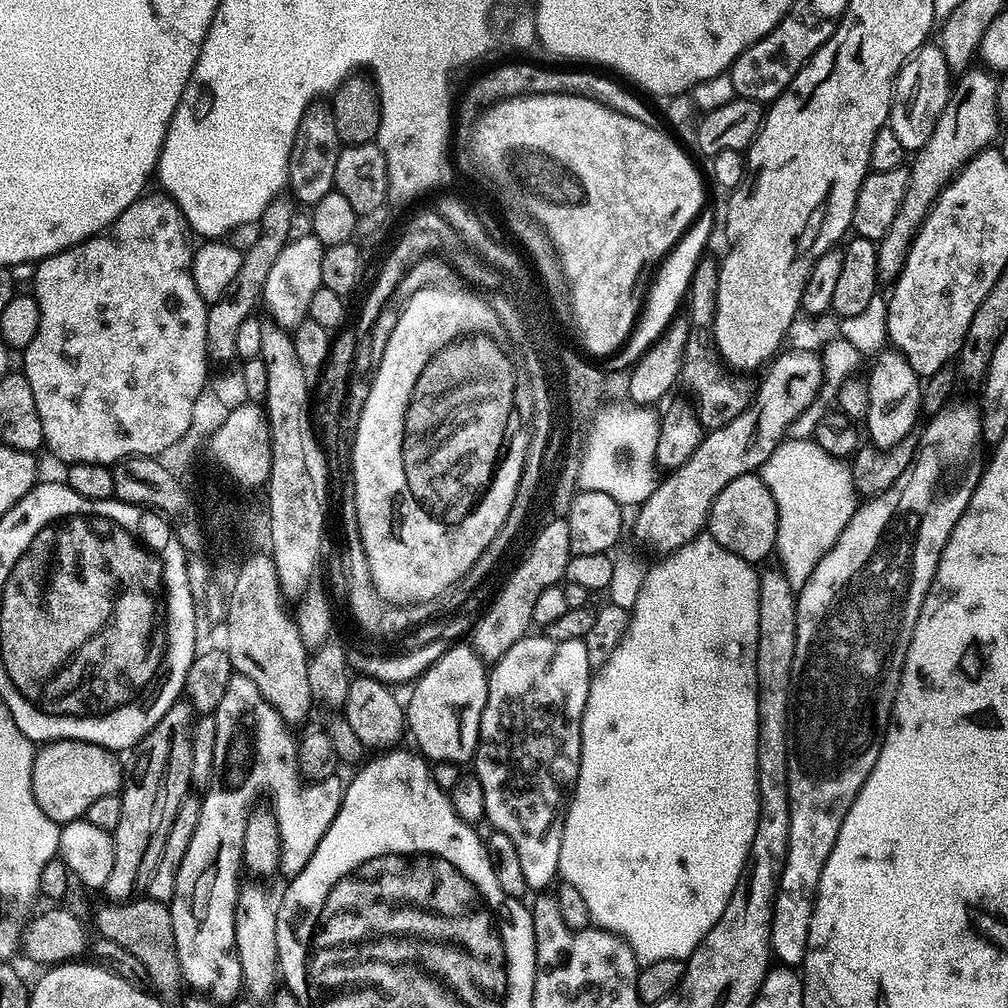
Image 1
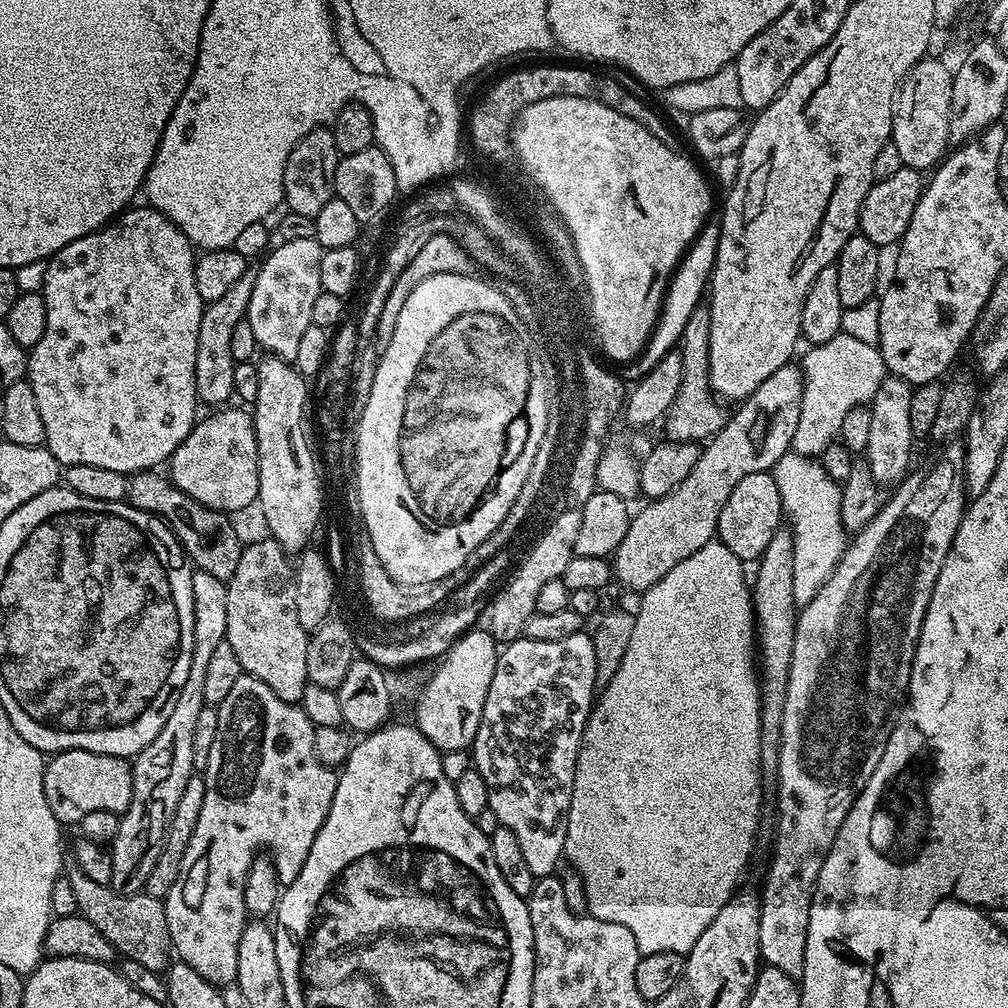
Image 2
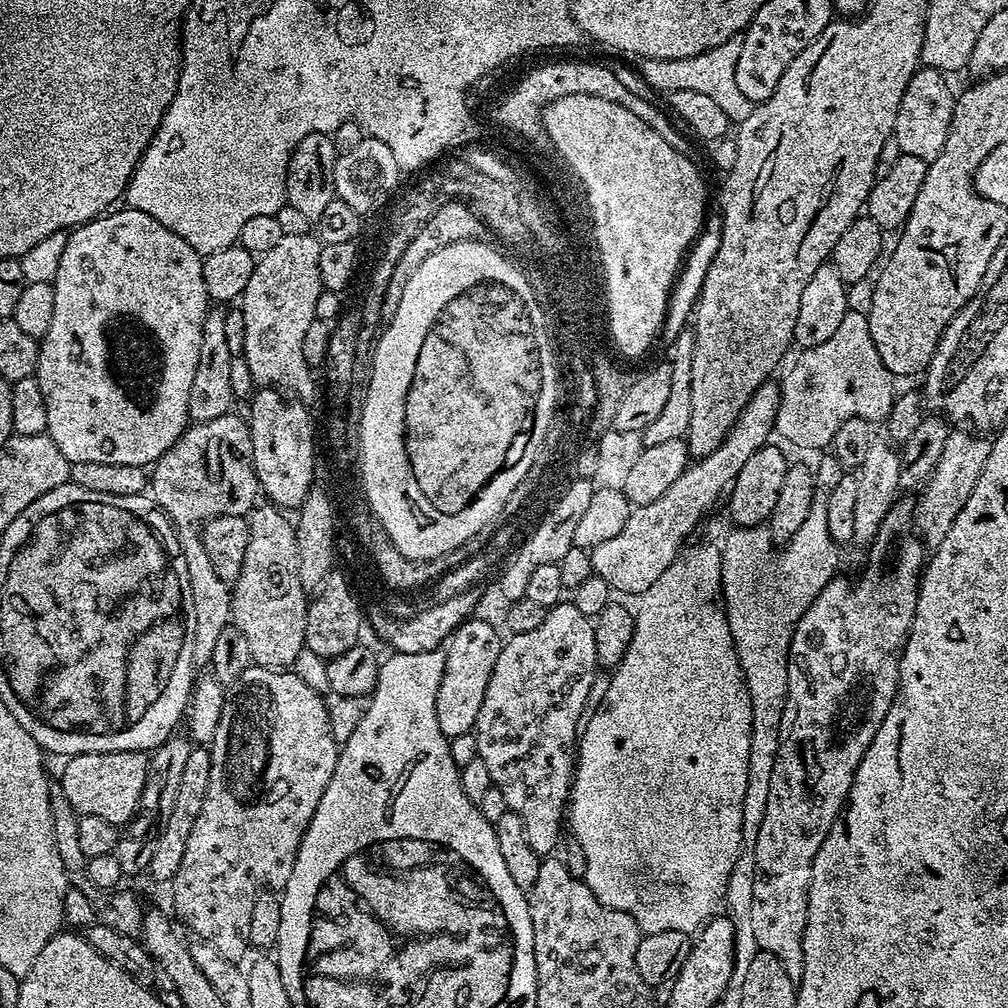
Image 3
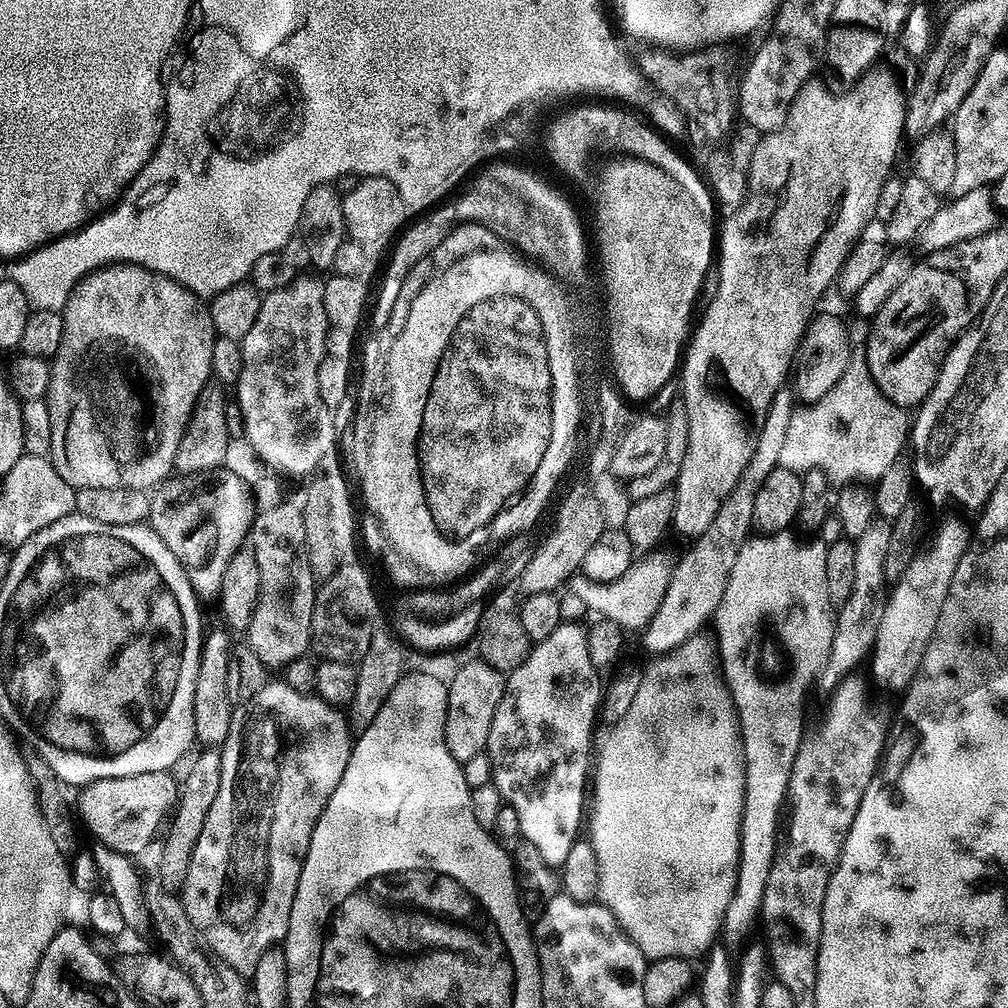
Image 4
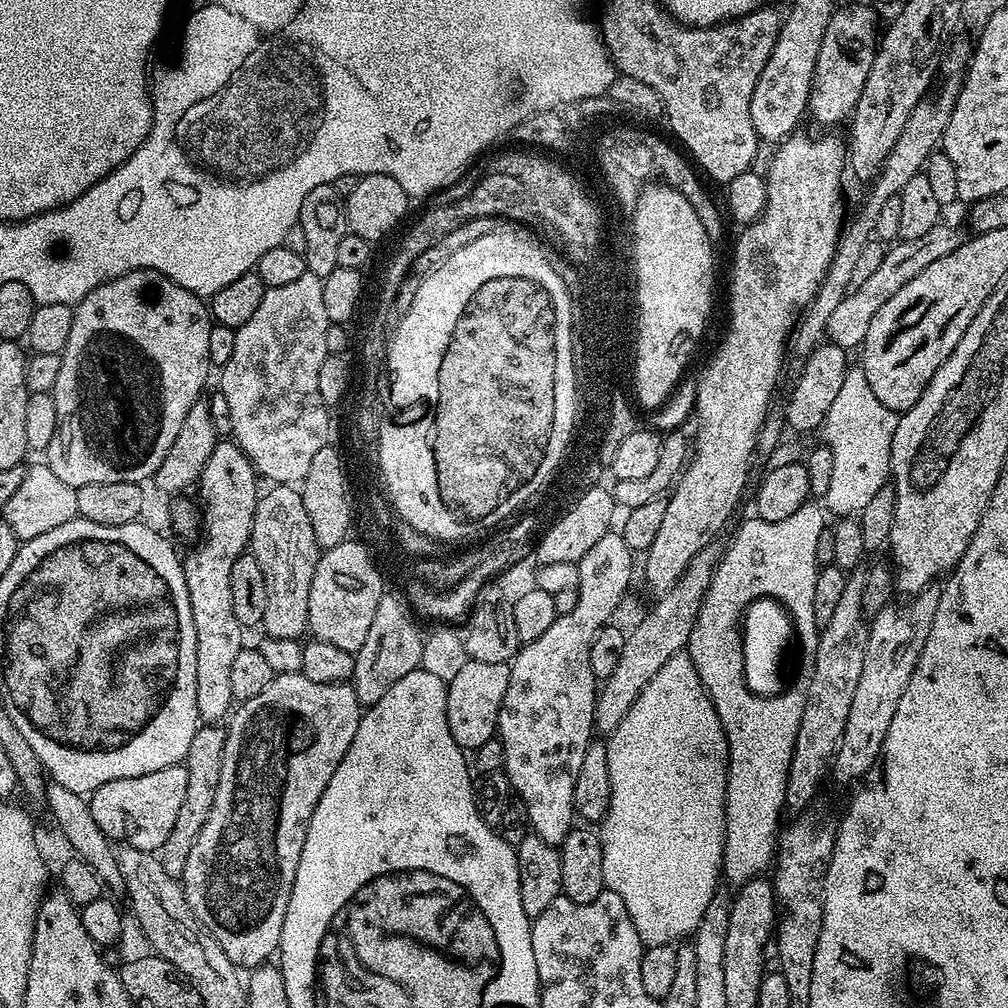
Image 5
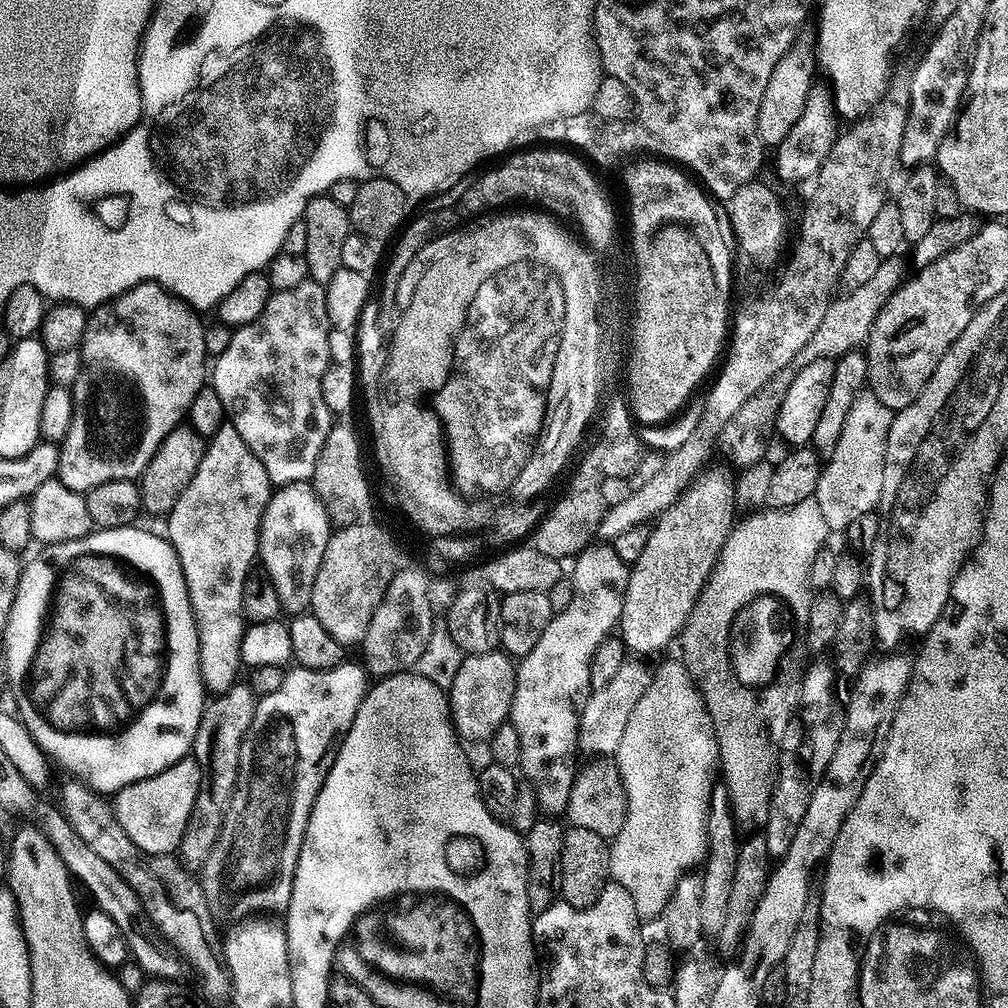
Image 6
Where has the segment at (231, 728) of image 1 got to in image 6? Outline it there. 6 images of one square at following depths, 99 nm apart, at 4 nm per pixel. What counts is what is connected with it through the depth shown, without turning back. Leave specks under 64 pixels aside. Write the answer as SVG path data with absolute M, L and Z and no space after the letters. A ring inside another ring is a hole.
M345 662L330 670L289 667L278 690L257 699L254 716L244 732L236 785L224 807L220 833L198 873L206 906L212 919L221 925L236 926L249 918L259 917L256 916L259 912L283 913L287 909L312 807L322 790L322 782L326 782L330 766L336 760L340 741L350 730L354 714L358 714L358 706L370 687L367 671L356 664Z

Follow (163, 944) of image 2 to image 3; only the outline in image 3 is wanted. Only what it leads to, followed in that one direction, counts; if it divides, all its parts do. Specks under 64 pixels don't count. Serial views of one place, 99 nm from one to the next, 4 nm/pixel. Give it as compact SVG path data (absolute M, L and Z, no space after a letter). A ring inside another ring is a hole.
M49 787L48 797L50 798L50 814L52 815L52 825L54 826L54 846L58 846L58 858L62 858L62 866L66 870L71 887L75 891L77 888L92 903L92 908L96 911L95 919L99 923L110 926L110 930L116 930L118 934L123 936L139 937L144 930L142 904L139 904L130 893L124 892L125 890L104 891L95 888L88 881L89 859L82 854L82 845L78 838L80 816L74 810L74 806L70 806L70 802L66 802L64 791L60 787Z

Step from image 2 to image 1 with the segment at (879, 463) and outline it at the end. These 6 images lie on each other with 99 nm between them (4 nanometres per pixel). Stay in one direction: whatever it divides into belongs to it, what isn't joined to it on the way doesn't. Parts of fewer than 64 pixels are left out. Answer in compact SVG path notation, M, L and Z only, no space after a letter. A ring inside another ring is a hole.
M884 350L879 353L872 361L872 373L867 373L866 379L869 386L869 410L866 417L868 424L868 432L866 428L866 436L868 436L873 445L877 448L889 448L906 438L913 435L912 427L916 424L916 419L922 416L921 409L921 389L922 380L917 376L916 371L910 366L910 362L906 360L903 353L897 350Z

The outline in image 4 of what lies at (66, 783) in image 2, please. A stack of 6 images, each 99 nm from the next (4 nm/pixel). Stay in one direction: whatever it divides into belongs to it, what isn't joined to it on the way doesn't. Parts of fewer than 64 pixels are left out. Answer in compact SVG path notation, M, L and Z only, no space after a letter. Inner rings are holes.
M154 770L134 773L132 776L110 776L90 781L79 789L79 823L83 827L85 824L97 836L95 839L107 848L113 848L124 856L139 857L139 852L147 850L156 831L158 836L166 817L175 809L178 780L172 775L171 771Z

